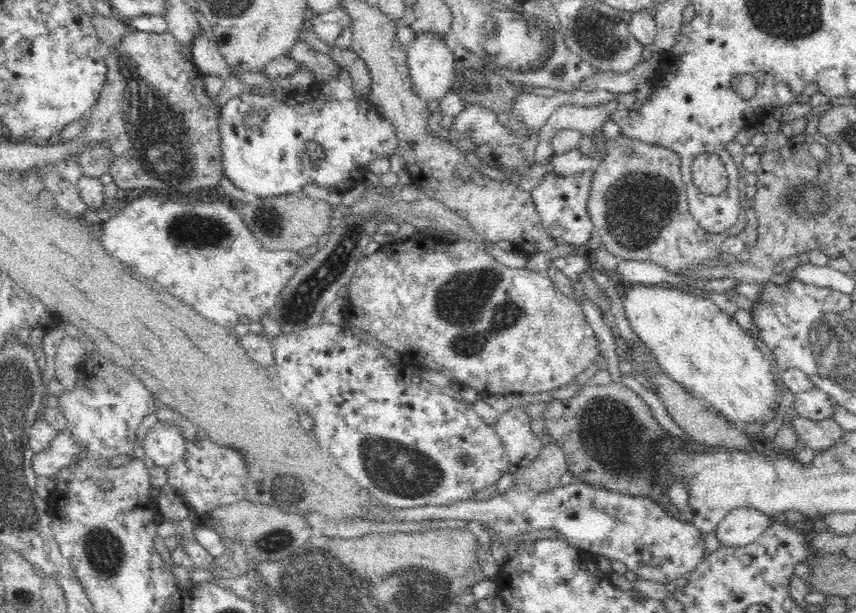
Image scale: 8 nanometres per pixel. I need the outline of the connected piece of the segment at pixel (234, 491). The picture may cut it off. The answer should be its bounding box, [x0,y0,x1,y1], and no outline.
[166,436,248,515]

